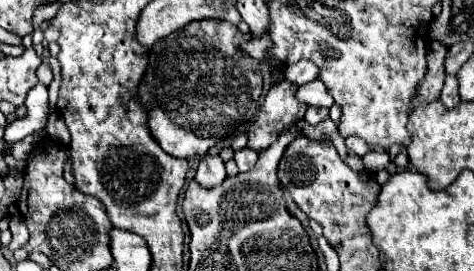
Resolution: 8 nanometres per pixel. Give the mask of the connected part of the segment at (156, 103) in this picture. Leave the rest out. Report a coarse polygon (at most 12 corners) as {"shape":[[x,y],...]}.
{"shape":[[236,25],[152,45],[136,99],[168,155],[254,121],[262,73]]}

